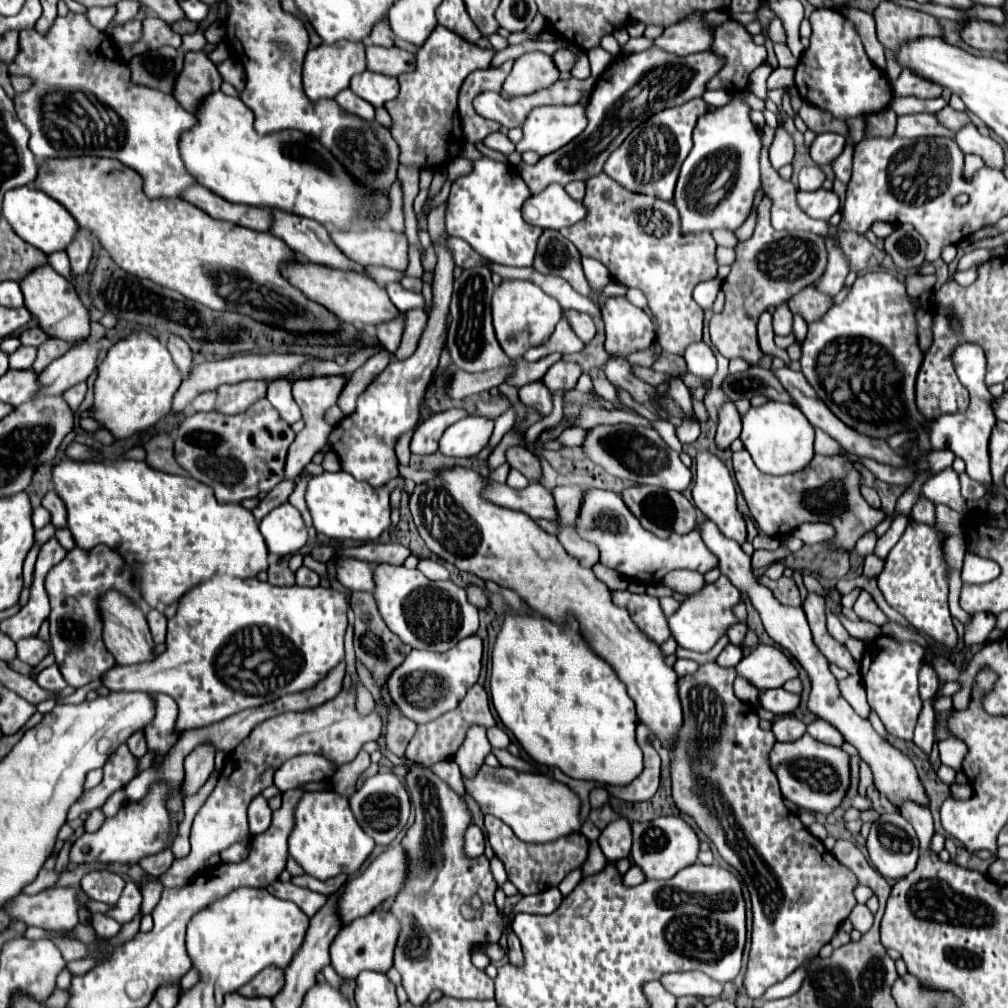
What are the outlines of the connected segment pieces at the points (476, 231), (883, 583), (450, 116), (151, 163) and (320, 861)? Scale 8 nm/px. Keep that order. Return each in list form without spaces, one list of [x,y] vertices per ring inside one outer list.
[[[488,157],[474,161],[472,173],[452,183],[446,231],[450,237],[464,239],[484,259],[510,267],[532,267],[536,243],[542,235],[540,227],[532,227],[522,219],[522,203],[530,197],[530,189],[514,167],[492,161]]]
[[[938,505],[936,515],[936,529],[914,523],[908,525],[902,539],[892,547],[886,557],[884,571],[878,577],[878,587],[884,593],[888,605],[902,613],[916,629],[928,633],[940,645],[954,647],[958,643],[958,635],[948,609],[948,581],[946,563],[942,559],[942,543],[948,535],[962,533],[962,515],[946,505]]]
[[[436,27],[416,53],[416,71],[400,75],[400,95],[384,107],[392,117],[390,133],[400,145],[400,163],[418,169],[440,169],[458,157],[464,143],[462,121],[458,115],[458,91],[464,79],[476,69],[488,69],[494,53],[480,49],[448,31]]]
[[[70,11],[66,17],[56,17],[48,33],[38,33],[36,29],[22,31],[20,51],[8,63],[8,73],[32,79],[32,87],[28,91],[14,95],[14,105],[18,109],[18,119],[30,131],[30,151],[38,163],[50,157],[80,155],[120,159],[142,177],[144,193],[150,199],[180,197],[186,187],[196,183],[178,153],[178,137],[196,123],[196,117],[182,109],[174,97],[158,89],[132,83],[130,69],[126,61],[122,63],[118,57],[114,41],[104,31],[92,27],[84,15]]]
[[[314,791],[304,793],[296,805],[296,825],[290,835],[290,855],[294,861],[316,879],[330,879],[334,875],[356,873],[374,849],[374,841],[360,829],[350,813],[348,799],[334,791]]]

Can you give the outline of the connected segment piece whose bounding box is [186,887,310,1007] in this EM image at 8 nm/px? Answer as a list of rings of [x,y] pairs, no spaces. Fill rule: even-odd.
[[[240,887],[228,893],[226,897],[210,903],[208,907],[200,909],[188,925],[188,935],[186,935],[186,947],[192,957],[194,967],[200,971],[200,979],[208,979],[214,983],[216,989],[216,1005],[222,1005],[222,997],[226,993],[238,991],[242,985],[252,981],[256,973],[266,969],[268,965],[276,967],[286,967],[294,953],[300,949],[306,929],[308,929],[310,919],[294,905],[292,901],[282,901],[274,895],[270,895],[266,889],[252,889],[252,887]]]

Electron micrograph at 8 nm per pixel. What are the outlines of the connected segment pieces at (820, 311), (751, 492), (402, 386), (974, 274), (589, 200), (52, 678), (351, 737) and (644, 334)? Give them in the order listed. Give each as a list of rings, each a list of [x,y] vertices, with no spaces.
[[[808,285],[798,295],[790,297],[786,305],[790,307],[792,313],[804,317],[806,323],[812,323],[812,321],[820,321],[824,313],[834,305],[834,301],[830,295],[816,291],[816,285]]]
[[[746,449],[734,453],[732,461],[736,481],[750,507],[750,513],[758,527],[770,537],[786,535],[806,521],[824,521],[836,527],[834,545],[850,551],[864,533],[872,531],[884,519],[882,510],[872,509],[860,495],[860,473],[844,457],[816,455],[804,471],[782,477],[758,471]]]
[[[446,237],[434,243],[436,255],[438,255],[438,263],[434,269],[434,285],[432,285],[434,307],[428,315],[428,325],[420,337],[418,349],[406,361],[392,361],[374,379],[374,383],[360,395],[356,411],[344,417],[334,427],[328,439],[328,445],[334,447],[334,451],[340,457],[342,471],[354,475],[358,481],[368,481],[374,487],[386,485],[390,479],[398,477],[398,469],[396,469],[398,459],[394,453],[394,445],[402,433],[406,433],[418,423],[420,401],[424,397],[426,385],[430,383],[432,371],[438,367],[438,357],[446,341],[446,315],[448,315],[448,305],[452,295],[454,261],[452,261],[452,253],[446,249],[444,243],[446,243]]]
[[[976,263],[974,267],[970,267],[968,271],[962,271],[962,273],[958,273],[958,271],[956,271],[956,275],[954,275],[956,283],[958,283],[958,285],[962,285],[962,287],[972,285],[972,283],[978,279],[978,267],[980,267],[980,263]]]
[[[600,173],[596,177],[590,177],[586,181],[586,197],[584,205],[588,209],[586,221],[580,221],[578,225],[560,229],[560,233],[574,243],[574,247],[580,251],[582,257],[592,257],[600,261],[608,271],[610,277],[624,287],[636,287],[640,289],[646,299],[648,307],[652,311],[652,317],[658,325],[658,345],[668,353],[684,353],[690,343],[702,341],[702,327],[704,327],[704,311],[700,305],[692,299],[692,289],[708,279],[716,277],[718,263],[716,263],[716,241],[712,235],[706,233],[680,233],[678,225],[678,211],[674,209],[672,201],[658,201],[656,197],[646,197],[638,193],[630,193],[622,189],[616,181],[612,181],[606,173]]]
[[[50,665],[46,669],[42,669],[38,675],[36,675],[36,683],[44,689],[44,691],[50,691],[50,693],[58,693],[66,687],[66,681],[60,673],[60,669],[56,665]]]
[[[356,687],[342,689],[334,699],[324,701],[322,705],[302,711],[302,713],[280,713],[256,725],[250,735],[226,755],[224,769],[218,777],[218,783],[202,809],[196,813],[192,831],[190,831],[190,853],[182,859],[176,859],[174,865],[160,877],[164,887],[178,887],[190,883],[202,869],[206,861],[228,849],[232,843],[248,841],[248,815],[246,809],[250,801],[260,795],[266,787],[272,785],[276,769],[290,757],[314,753],[322,755],[336,765],[350,763],[366,741],[376,741],[382,735],[382,717],[378,711],[360,715],[356,709]]]
[[[608,297],[602,305],[606,323],[606,351],[610,357],[628,357],[654,343],[656,333],[650,317],[626,297]]]

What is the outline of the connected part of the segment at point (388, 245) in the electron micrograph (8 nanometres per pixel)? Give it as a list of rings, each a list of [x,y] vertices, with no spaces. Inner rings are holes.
[[[390,229],[332,231],[330,237],[348,259],[360,265],[382,265],[396,271],[404,271],[408,265],[406,235],[398,235]]]

